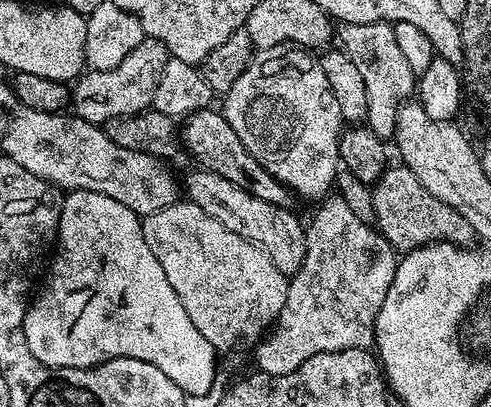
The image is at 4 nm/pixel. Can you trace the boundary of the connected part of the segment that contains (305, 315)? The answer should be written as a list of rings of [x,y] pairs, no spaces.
[[[338,193],[326,196],[306,226],[306,255],[301,269],[288,282],[285,305],[273,326],[259,340],[253,354],[264,375],[293,373],[318,353],[340,352],[341,349],[370,348],[375,339],[375,323],[385,295],[392,285],[398,263],[397,253],[386,238],[353,213],[349,203]]]

